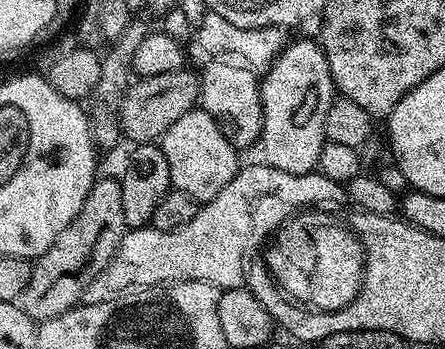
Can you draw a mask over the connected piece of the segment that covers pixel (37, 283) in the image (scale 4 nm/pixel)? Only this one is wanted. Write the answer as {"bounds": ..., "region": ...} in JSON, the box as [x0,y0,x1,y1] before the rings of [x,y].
{"bounds":[21,177,129,321],"region":[[[115,177],[113,179],[96,178],[85,197],[85,205],[81,205],[81,209],[73,217],[73,221],[69,221],[69,225],[65,225],[65,229],[59,234],[57,241],[53,241],[53,245],[48,251],[34,260],[29,285],[25,285],[25,293],[21,300],[23,312],[33,320],[42,321],[71,310],[82,300],[85,289],[91,282],[111,264],[111,259],[117,253],[127,230],[129,228],[125,221],[125,212],[121,209],[119,179]]]}

